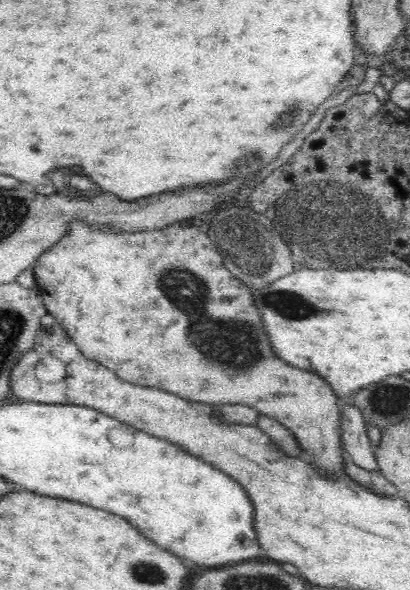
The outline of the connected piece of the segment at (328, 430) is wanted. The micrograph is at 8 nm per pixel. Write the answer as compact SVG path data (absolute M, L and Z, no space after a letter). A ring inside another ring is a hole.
M188 219L175 221L162 229L139 232L114 232L114 230L106 230L106 228L92 228L86 220L72 220L69 223L67 234L64 234L60 241L57 241L39 255L33 269L37 292L43 299L47 313L55 317L57 323L64 327L66 333L70 335L70 339L80 347L80 351L86 357L96 359L98 363L102 363L108 369L114 369L120 379L132 384L136 383L139 386L162 389L189 402L210 405L246 405L267 417L278 420L293 433L297 443L304 451L304 457L308 458L308 462L314 466L314 470L322 472L328 479L336 478L337 474L345 472L342 448L340 448L340 445L342 445L342 428L340 428L341 411L338 410L338 397L334 394L326 379L314 375L314 372L306 373L306 371L300 371L300 369L292 369L284 361L274 357L270 341L264 333L262 319L254 305L250 286L228 273L228 268L222 261L222 256L214 247L208 234L200 231L196 225L190 224ZM204 289L210 289L210 297L212 297L212 291L214 291L214 303L206 305L206 309L204 309Z

